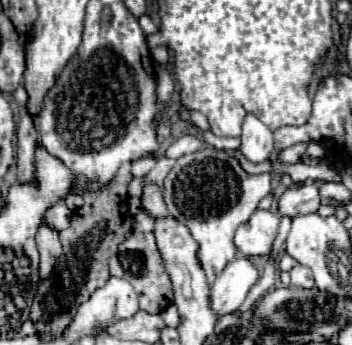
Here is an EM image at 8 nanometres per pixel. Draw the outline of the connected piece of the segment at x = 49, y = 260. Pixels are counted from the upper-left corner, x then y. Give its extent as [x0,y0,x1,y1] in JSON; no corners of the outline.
[37,223,61,279]

